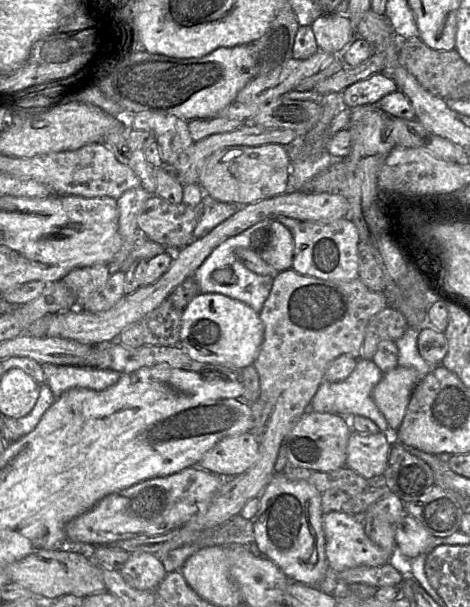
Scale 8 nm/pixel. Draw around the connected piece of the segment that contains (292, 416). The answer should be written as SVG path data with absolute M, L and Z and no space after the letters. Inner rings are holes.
M293 269L278 273L273 279L272 290L259 314L264 325L264 340L254 366L261 381L259 397L261 417L259 426L253 432L258 436L259 441L258 459L243 474L225 480L210 503L183 526L196 531L214 528L240 514L249 500L260 497L265 487L276 475L275 463L281 444L309 410L312 399L325 380L324 376L330 363L342 354L359 359L369 320L388 306L390 306L390 300L387 292L370 290L360 278L350 281L330 281L302 275Z

